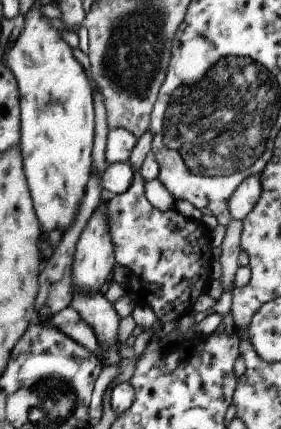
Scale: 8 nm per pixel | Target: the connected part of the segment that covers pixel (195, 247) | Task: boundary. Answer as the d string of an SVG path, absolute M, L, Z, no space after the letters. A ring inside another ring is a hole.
M133 172L132 184L119 195L114 195L105 209L109 214L109 233L113 240L115 261L128 268L136 278L140 278L142 290L138 292L150 292L154 290L154 302L150 304L156 313L159 322L163 325L178 320L182 315L192 310L194 303L200 294L206 293L211 283L208 274L211 264L212 244L209 243L211 233L202 225L201 221L195 221L182 215L179 211L160 211L146 199L144 191L145 178L140 172Z

